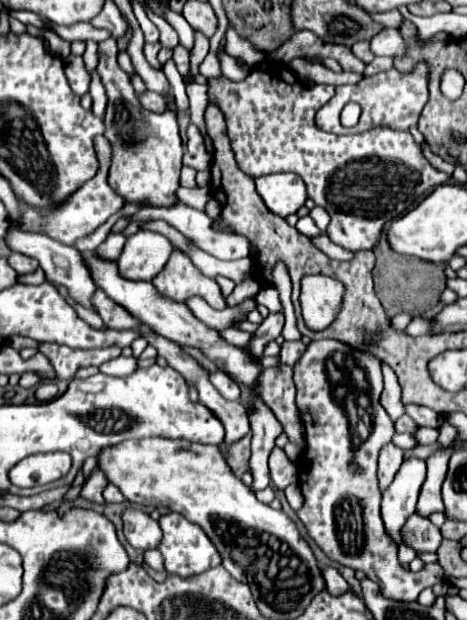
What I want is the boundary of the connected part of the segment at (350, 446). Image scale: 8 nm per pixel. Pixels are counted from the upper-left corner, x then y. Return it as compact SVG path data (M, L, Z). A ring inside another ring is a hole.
M313 340L307 344L307 350L293 366L293 380L297 386L297 408L305 426L305 452L299 458L299 488L303 492L305 504L297 512L301 522L305 524L309 536L317 542L317 546L335 562L349 566L353 570L365 572L375 584L381 586L381 594L391 600L399 602L415 602L421 590L435 586L441 576L443 568L439 564L425 564L423 570L411 572L405 570L397 560L397 542L389 536L387 528L381 520L381 490L377 480L377 456L385 444L391 442L395 434L393 420L379 404L379 396L383 392L383 376L379 360L371 352L349 348L341 340ZM353 356L357 368L363 370L367 390L359 386L359 380L347 368L345 358Z

